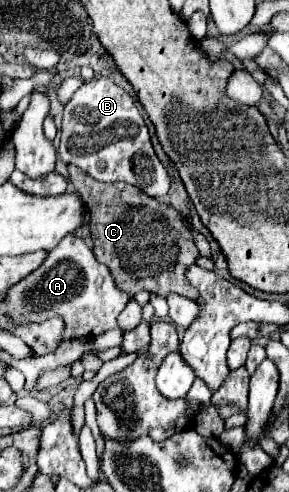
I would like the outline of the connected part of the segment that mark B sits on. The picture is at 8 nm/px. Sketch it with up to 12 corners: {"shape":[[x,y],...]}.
{"shape":[[113,80],[65,104],[59,156],[95,180],[169,192],[147,124]]}

